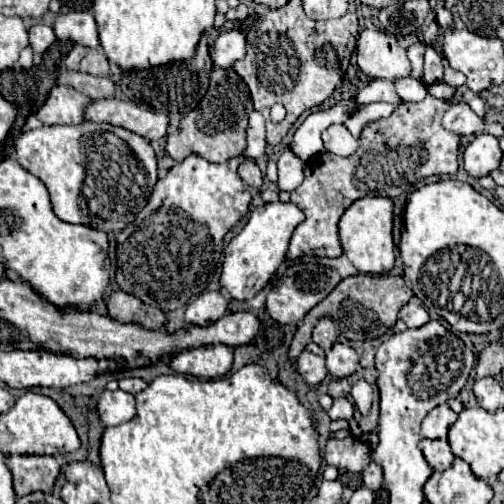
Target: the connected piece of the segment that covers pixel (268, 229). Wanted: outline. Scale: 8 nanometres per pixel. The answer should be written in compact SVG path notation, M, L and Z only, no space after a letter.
M271 202L263 204L261 208L253 208L249 214L249 220L245 228L227 244L221 278L219 284L229 292L229 298L233 300L251 300L263 286L271 280L271 276L277 272L279 264L285 260L289 240L293 230L303 222L305 216L293 202Z

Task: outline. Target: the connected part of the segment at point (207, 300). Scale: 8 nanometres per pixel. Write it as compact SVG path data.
M203 292L185 310L185 320L195 326L209 326L227 312L227 298L221 292Z

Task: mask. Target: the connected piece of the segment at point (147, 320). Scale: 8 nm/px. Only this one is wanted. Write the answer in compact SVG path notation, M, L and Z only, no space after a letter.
M123 290L111 292L107 310L113 320L123 324L139 324L147 330L159 330L165 324L165 314L159 308L147 306Z

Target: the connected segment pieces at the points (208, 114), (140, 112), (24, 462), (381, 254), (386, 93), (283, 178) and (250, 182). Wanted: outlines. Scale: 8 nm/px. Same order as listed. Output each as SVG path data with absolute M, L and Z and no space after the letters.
M213 68L207 94L195 110L185 114L179 128L167 136L165 150L177 162L187 158L187 154L199 154L209 162L225 162L239 156L247 146L245 128L251 110L253 100L243 78L233 68Z
M91 100L85 106L85 120L89 122L107 122L131 130L145 140L153 142L167 134L169 117L164 112L157 112L143 102L115 100Z
M7 456L5 464L13 474L17 496L27 496L35 490L53 492L61 466L53 456Z
M365 196L355 200L339 220L339 240L343 254L363 274L387 274L395 264L393 244L393 202L381 196Z
M373 80L355 98L359 104L369 104L369 102L397 102L399 96L395 92L395 86L389 80Z
M285 148L283 154L279 156L277 168L279 168L279 180L277 180L279 190L293 192L303 182L303 162L299 162L299 158L295 158L289 148Z
M245 158L245 162L239 164L239 176L247 186L255 186L259 188L263 184L263 174L257 168L257 164L251 158Z

